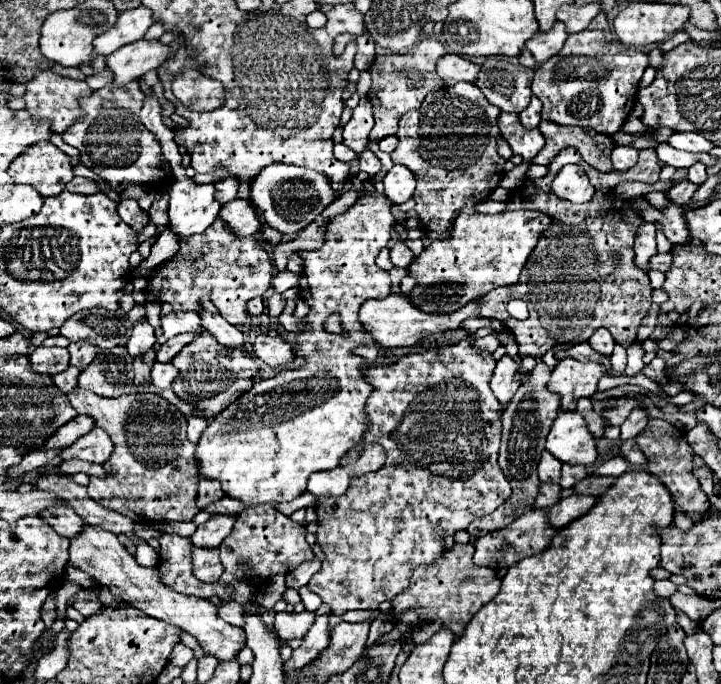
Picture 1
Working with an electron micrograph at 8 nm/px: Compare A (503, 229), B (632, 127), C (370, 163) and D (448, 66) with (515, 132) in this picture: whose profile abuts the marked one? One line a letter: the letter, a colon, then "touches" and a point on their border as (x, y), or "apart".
A: apart
B: apart
C: apart
D: apart

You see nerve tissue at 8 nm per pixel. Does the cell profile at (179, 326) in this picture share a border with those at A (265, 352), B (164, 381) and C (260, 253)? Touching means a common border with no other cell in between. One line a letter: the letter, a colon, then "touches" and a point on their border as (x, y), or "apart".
A: apart
B: apart
C: touches (184, 310)

